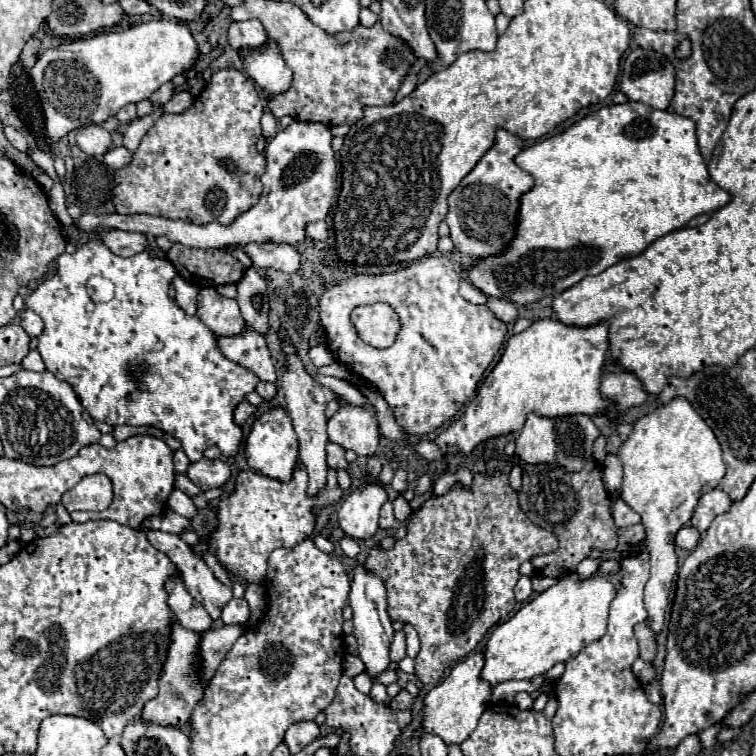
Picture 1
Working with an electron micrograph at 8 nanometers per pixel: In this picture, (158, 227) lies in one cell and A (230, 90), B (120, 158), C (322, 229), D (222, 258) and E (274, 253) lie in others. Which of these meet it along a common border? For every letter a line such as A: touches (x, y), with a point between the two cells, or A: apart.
A: touches (244, 211)
B: apart
C: touches (308, 226)
D: touches (198, 248)
E: touches (270, 242)

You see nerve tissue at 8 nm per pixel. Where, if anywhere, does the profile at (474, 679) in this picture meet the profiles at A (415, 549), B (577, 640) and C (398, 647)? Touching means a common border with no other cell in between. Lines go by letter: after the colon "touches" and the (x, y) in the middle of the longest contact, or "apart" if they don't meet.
A: touches (456, 663)
B: touches (483, 667)
C: apart

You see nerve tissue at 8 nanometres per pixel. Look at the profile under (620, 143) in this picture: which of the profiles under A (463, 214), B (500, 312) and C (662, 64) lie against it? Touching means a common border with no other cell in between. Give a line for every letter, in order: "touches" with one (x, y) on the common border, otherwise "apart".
A: touches (520, 205)
B: touches (504, 299)
C: touches (647, 104)

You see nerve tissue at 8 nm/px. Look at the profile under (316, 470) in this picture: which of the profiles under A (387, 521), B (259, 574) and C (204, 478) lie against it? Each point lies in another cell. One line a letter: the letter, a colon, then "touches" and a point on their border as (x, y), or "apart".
A: apart
B: touches (307, 482)
C: apart

